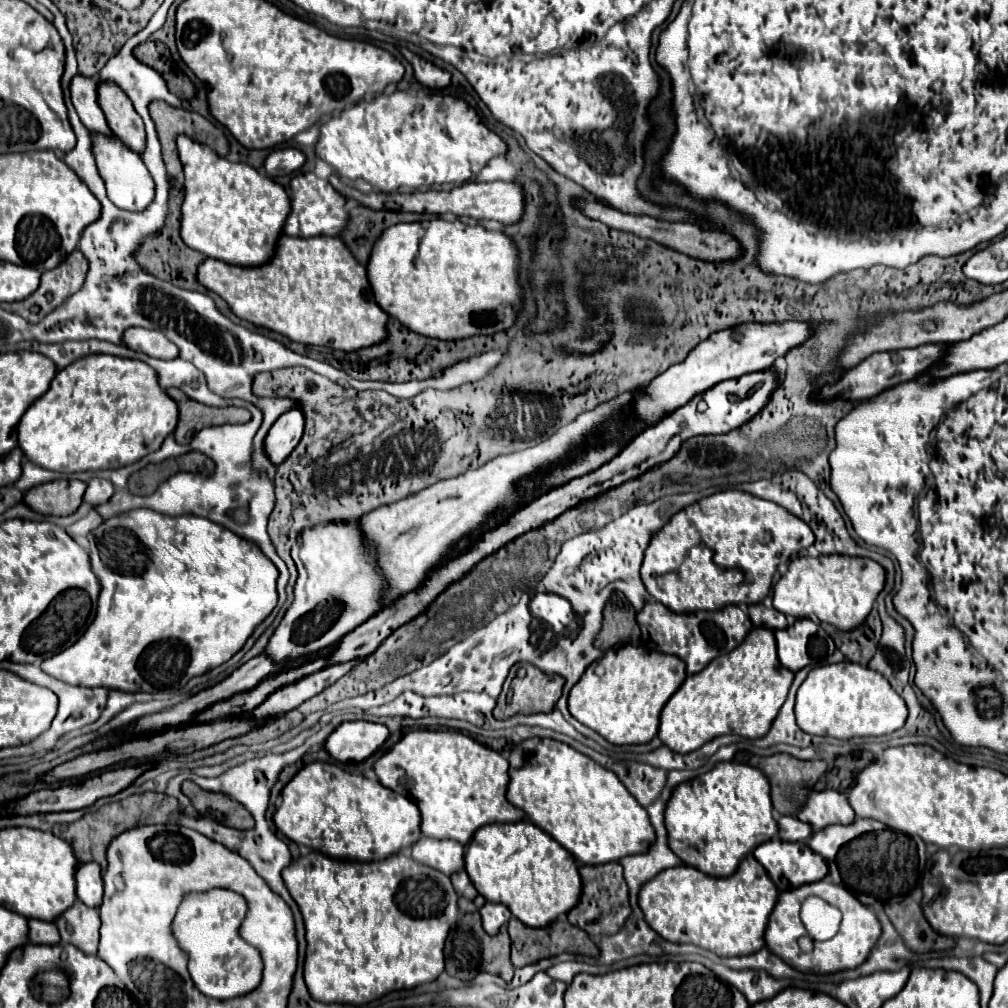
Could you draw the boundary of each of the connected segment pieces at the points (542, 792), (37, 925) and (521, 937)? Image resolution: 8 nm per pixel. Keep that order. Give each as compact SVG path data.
M526 738L514 744L508 752L510 782L506 788L506 798L524 810L526 818L550 834L558 844L562 844L578 864L606 864L616 862L624 856L646 852L654 840L654 830L648 812L636 802L636 798L624 788L624 784L610 770L602 768L592 758L580 754L572 746L552 740L552 738Z
M28 920L28 942L30 944L58 944L60 934L54 922Z
M512 918L508 924L508 934L512 938L512 964L514 964L514 968L522 968L522 966L532 964L540 958L548 958L548 956L554 956L560 952L584 954L584 956L594 956L594 958L600 954L598 946L590 940L590 936L566 920L556 920L544 928L530 928L530 926L524 926L520 920Z

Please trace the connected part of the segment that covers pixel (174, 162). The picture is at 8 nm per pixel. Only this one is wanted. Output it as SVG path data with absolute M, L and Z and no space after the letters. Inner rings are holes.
M154 100L154 104L150 106L150 116L152 116L154 124L156 124L156 132L158 132L158 138L160 138L160 144L162 144L164 164L166 164L168 174L170 174L172 178L180 178L180 176L182 176L182 164L180 164L180 160L178 160L178 150L176 150L176 136L178 136L178 134L186 134L186 132L188 132L186 136L190 136L190 138L196 140L196 142L202 142L202 144L210 146L212 150L218 150L220 156L224 156L224 154L228 152L228 140L226 140L222 128L214 126L212 122L208 122L204 116L200 116L200 114L196 114L196 112L190 112L190 110L186 112L184 108L172 108L172 106L168 106L166 102Z

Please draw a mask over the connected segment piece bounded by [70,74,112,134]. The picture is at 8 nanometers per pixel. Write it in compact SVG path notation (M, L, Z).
M76 74L70 82L70 98L72 98L72 104L74 104L82 124L88 130L102 132L102 134L112 134L108 124L106 124L104 112L100 110L100 106L96 102L96 86L98 86L96 78Z

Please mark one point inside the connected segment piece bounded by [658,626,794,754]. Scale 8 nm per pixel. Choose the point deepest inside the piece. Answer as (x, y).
(740, 693)

